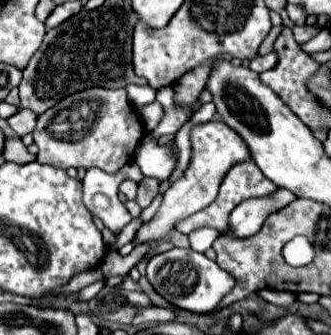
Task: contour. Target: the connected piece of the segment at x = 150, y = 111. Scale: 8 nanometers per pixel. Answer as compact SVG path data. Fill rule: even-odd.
M154 101L154 103L150 103L150 105L140 107L140 109L138 109L138 115L140 115L140 121L144 123L146 131L152 131L152 129L160 123L160 119L162 119L164 111L162 111L160 103L158 103L158 101Z

